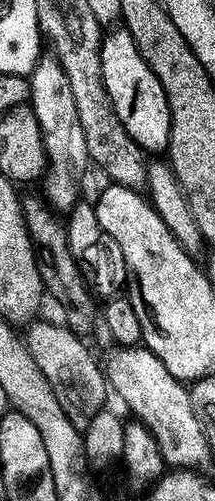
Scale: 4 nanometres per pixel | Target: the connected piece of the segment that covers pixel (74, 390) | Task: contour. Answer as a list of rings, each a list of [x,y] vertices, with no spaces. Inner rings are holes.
[[[36,319],[26,326],[25,344],[37,367],[41,367],[41,375],[49,380],[50,386],[69,421],[80,432],[85,432],[92,413],[99,411],[106,403],[109,386],[107,384],[105,369],[102,364],[95,362],[95,357],[86,349],[84,338],[72,333],[66,324],[54,325],[51,321]]]

